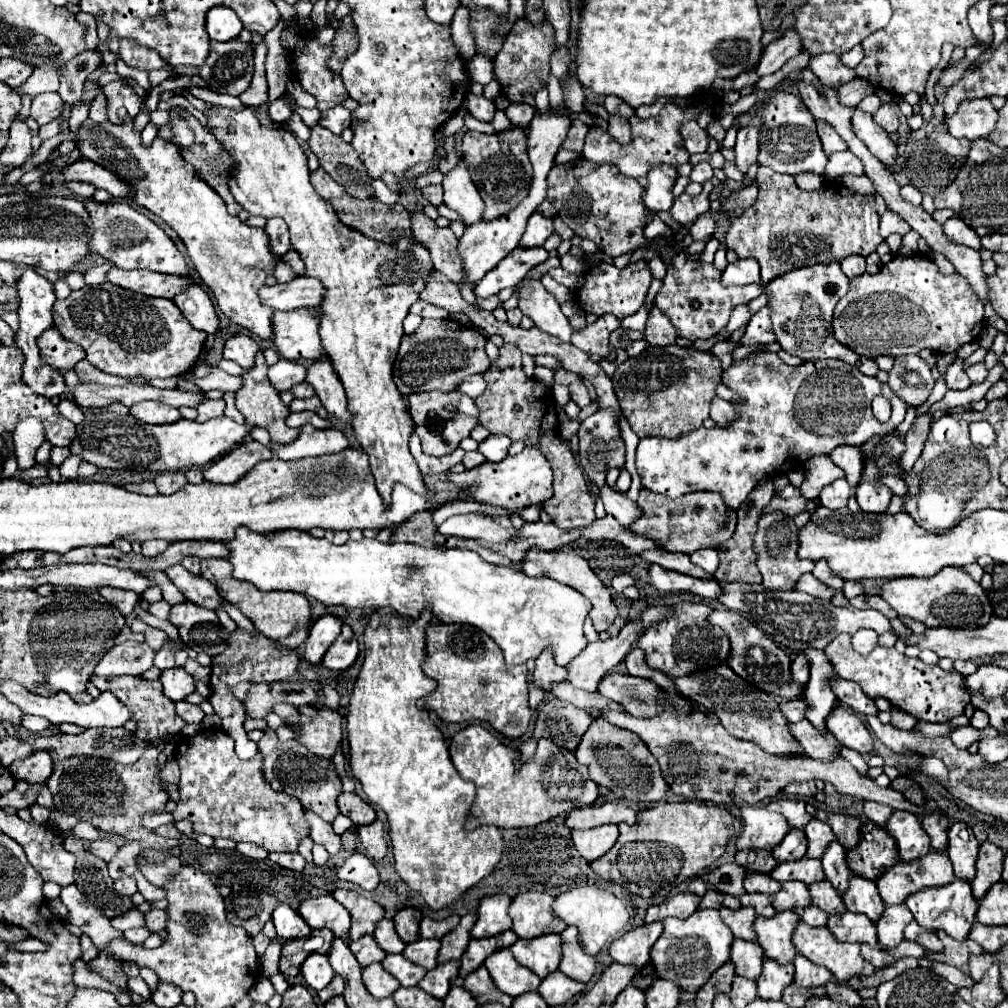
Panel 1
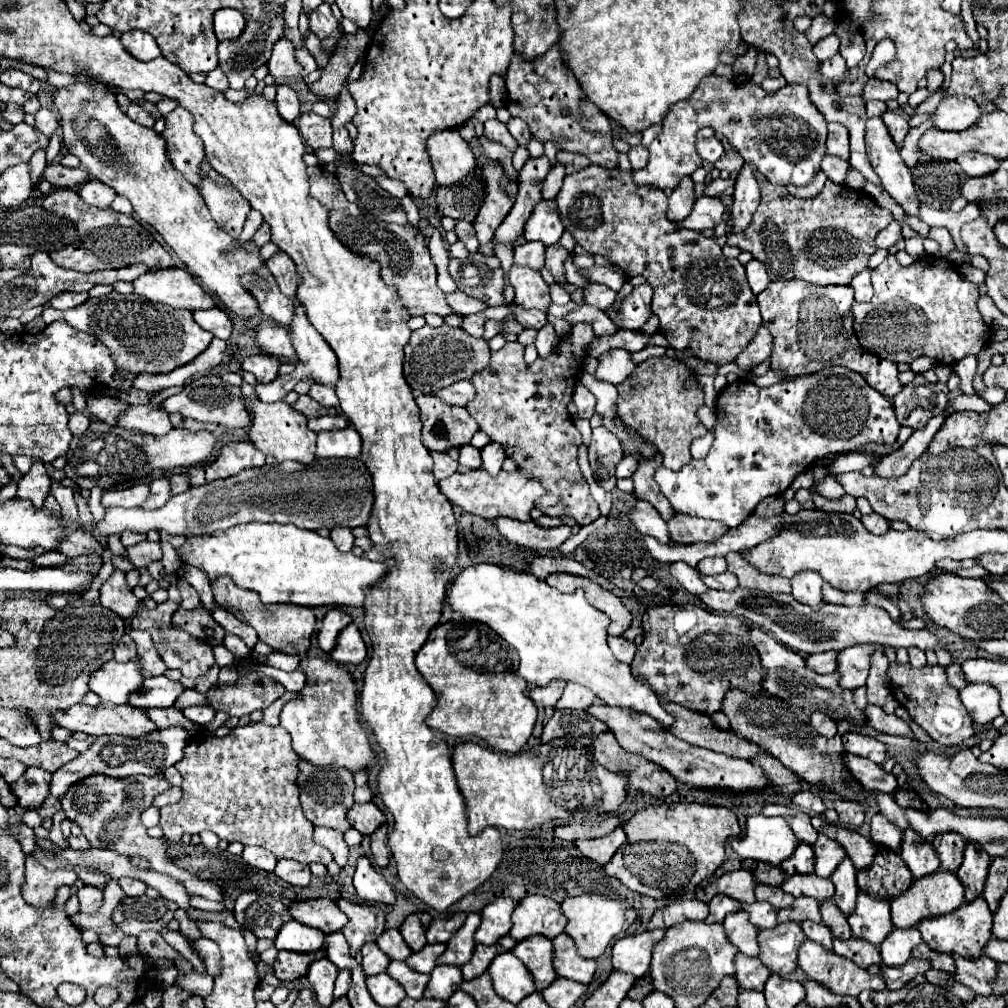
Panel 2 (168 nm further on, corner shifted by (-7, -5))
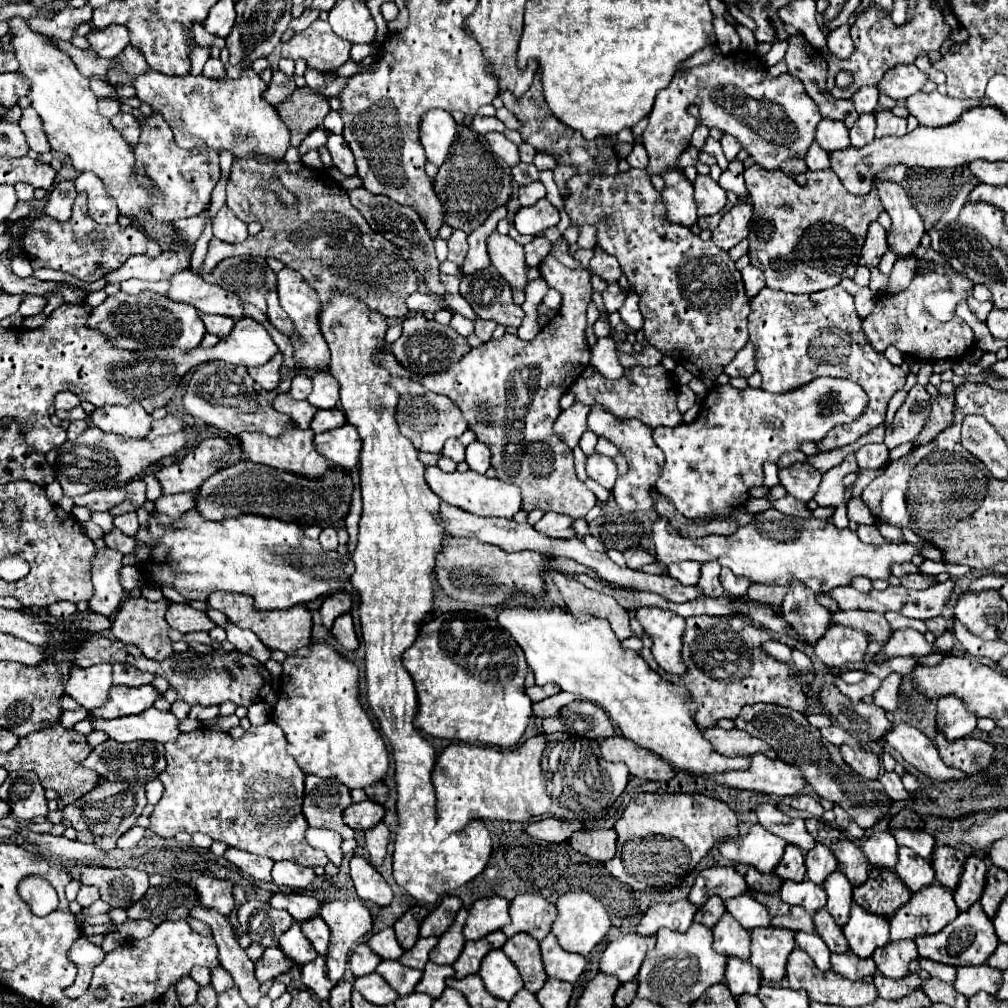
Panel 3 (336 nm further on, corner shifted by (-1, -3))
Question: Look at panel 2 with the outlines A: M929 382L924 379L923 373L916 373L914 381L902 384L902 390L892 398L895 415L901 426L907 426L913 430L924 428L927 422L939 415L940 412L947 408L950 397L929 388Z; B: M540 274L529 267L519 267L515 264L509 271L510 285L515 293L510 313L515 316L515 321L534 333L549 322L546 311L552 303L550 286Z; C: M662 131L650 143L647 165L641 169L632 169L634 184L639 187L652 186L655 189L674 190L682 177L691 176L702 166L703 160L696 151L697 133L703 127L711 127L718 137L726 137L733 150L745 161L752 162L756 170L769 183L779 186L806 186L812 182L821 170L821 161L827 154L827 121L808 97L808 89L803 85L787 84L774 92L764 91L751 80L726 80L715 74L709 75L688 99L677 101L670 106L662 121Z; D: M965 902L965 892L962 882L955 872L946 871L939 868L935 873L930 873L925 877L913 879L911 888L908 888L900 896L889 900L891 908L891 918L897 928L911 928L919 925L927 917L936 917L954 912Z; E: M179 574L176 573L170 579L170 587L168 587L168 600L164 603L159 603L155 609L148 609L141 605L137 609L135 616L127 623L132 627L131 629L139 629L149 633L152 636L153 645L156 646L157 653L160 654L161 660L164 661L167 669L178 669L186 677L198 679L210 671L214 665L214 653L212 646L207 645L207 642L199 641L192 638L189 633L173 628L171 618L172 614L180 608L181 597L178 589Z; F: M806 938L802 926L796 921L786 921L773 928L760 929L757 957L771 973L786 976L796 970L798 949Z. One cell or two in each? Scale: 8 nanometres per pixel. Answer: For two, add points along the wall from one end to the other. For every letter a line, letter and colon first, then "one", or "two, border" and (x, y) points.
A: one
B: two, border (513, 305), (519, 305), (527, 309), (539, 309), (545, 314)
C: one
D: one
E: one
F: one

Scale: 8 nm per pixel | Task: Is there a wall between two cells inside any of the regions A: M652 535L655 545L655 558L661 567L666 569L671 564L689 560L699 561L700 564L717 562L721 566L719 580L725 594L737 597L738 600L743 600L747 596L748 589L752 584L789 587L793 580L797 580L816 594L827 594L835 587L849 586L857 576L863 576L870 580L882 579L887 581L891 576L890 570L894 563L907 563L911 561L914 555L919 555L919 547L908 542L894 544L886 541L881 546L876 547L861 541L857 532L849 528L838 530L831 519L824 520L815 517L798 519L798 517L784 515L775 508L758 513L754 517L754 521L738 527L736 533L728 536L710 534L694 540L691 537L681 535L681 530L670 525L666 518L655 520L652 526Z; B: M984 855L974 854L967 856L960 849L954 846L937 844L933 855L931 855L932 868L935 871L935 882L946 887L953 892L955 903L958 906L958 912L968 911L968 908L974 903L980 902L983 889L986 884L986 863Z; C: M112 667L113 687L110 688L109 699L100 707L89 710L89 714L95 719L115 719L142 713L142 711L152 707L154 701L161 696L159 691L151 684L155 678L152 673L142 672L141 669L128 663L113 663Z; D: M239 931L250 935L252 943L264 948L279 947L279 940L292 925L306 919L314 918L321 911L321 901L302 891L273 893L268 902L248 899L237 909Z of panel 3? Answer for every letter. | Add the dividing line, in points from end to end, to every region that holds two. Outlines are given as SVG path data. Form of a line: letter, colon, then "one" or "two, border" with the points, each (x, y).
A: two, border (721, 568), (729, 567), (736, 574), (746, 577), (752, 583)
B: two, border (967, 856), (961, 874), (953, 892)
C: two, border (150, 684), (131, 686), (113, 686)
D: two, border (267, 902), (275, 908), (286, 910), (297, 921)

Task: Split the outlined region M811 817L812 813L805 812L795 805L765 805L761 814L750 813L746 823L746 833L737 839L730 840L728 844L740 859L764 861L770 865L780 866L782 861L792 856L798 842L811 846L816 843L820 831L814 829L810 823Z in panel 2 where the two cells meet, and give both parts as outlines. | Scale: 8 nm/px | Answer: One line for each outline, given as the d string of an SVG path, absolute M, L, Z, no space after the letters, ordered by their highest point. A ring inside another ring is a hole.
M765 805L761 810L761 815L784 817L799 842L812 846L817 841L820 831L814 829L812 823L810 823L812 813L805 812L805 810L801 810L795 805Z
M752 812L747 819L746 833L730 840L728 844L740 859L780 866L782 861L792 856L798 842L784 817L766 817Z

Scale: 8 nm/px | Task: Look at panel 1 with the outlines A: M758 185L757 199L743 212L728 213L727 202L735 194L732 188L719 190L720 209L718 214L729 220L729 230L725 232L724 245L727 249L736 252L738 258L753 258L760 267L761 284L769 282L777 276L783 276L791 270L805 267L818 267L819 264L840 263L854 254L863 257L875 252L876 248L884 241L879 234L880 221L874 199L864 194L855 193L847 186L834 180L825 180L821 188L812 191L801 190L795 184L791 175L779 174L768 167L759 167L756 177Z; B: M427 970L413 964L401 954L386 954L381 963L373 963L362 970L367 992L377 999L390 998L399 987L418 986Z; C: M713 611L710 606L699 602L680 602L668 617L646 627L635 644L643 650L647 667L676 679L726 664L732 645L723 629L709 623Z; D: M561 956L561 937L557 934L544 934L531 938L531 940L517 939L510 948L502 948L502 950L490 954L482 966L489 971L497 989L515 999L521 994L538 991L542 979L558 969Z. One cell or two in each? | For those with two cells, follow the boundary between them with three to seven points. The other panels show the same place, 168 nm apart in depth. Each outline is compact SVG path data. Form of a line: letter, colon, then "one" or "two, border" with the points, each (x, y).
A: one
B: two, border (379, 963), (399, 982), (400, 986)
C: one
D: two, border (509, 948), (512, 955), (520, 963), (541, 979)

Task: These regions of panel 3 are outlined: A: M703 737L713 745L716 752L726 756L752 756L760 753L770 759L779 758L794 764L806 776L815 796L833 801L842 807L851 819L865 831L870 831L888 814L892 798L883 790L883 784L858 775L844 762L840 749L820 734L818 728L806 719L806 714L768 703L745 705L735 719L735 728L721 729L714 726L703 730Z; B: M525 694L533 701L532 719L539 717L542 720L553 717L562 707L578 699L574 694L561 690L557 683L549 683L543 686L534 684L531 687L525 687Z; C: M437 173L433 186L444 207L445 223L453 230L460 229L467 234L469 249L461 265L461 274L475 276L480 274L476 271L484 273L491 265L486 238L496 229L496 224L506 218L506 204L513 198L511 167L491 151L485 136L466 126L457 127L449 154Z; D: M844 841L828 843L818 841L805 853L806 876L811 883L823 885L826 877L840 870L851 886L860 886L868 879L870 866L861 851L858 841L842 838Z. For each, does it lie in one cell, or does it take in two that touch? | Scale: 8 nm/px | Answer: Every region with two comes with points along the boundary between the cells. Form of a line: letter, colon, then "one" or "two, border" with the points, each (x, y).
A: two, border (735, 728), (741, 728), (747, 733), (764, 740), (773, 749), (777, 757)
B: two, border (561, 690), (547, 696), (533, 702)
C: two, border (505, 206), (498, 206), (482, 224), (467, 234)
D: two, border (827, 844), (837, 863), (838, 869)

